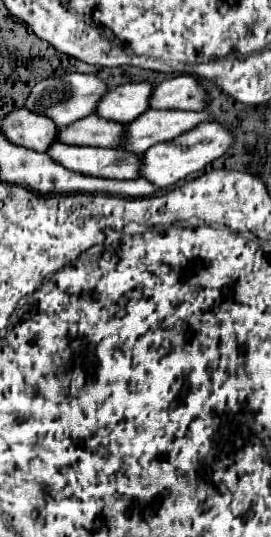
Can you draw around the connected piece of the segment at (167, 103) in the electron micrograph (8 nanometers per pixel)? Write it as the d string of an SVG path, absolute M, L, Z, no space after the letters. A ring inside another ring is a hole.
M175 76L153 88L149 106L157 110L203 110L205 92L193 76Z

